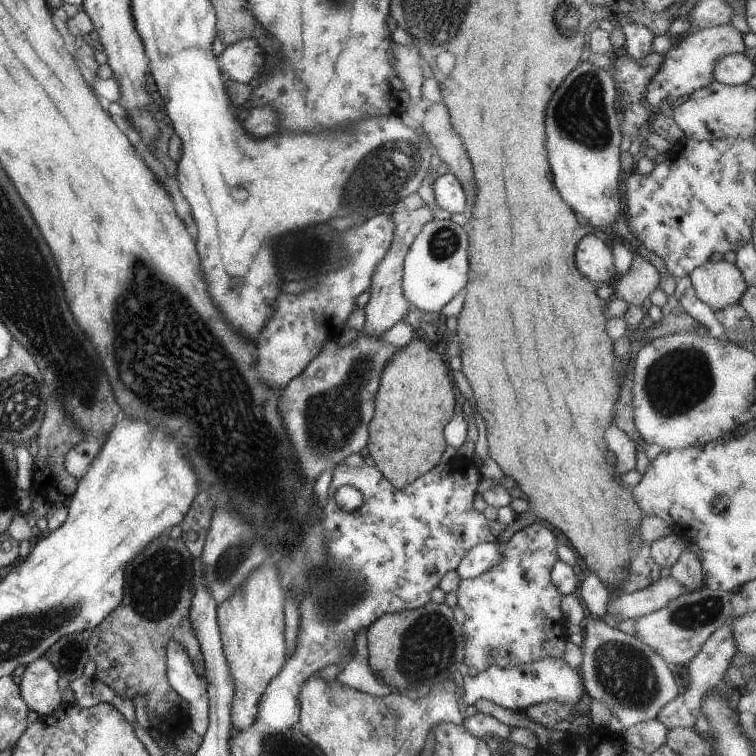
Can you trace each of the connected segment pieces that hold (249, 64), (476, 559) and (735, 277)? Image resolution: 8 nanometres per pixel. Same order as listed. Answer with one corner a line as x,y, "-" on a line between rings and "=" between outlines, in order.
238,40
226,46
216,58
223,79
249,82
249,78
259,70
263,62
259,52
261,50
253,40
=
497,542
481,543
469,549
469,552
457,564
455,572
460,579
475,578
482,572
487,572
493,564
501,560
=
706,260
688,276
696,297
713,312
737,306
747,285
741,271
725,260

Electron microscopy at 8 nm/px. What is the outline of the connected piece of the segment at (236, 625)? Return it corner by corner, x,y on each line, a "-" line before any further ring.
265,562
253,568
243,584
239,584
239,588
216,607
221,648
235,690
231,698
230,720
239,731
253,724
259,710
259,697
285,664
285,594
286,588
281,588
277,582
273,564

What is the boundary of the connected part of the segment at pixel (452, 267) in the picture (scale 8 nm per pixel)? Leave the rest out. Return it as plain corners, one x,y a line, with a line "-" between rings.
433,219
423,224
409,245
403,261
403,295
411,307
425,312
439,312
447,304
457,290
461,290
467,282
467,238
465,230
449,219

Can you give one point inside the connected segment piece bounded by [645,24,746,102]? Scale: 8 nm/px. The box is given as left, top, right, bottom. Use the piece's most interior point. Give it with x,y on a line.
689,65

